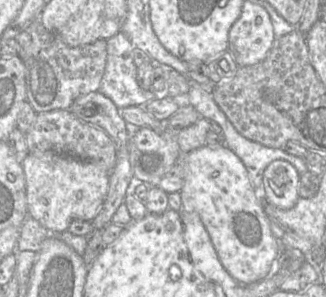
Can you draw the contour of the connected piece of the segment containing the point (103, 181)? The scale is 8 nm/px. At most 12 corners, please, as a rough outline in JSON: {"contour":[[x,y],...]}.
{"contour":[[45,151],[22,167],[28,216],[51,233],[92,221],[102,163]]}

